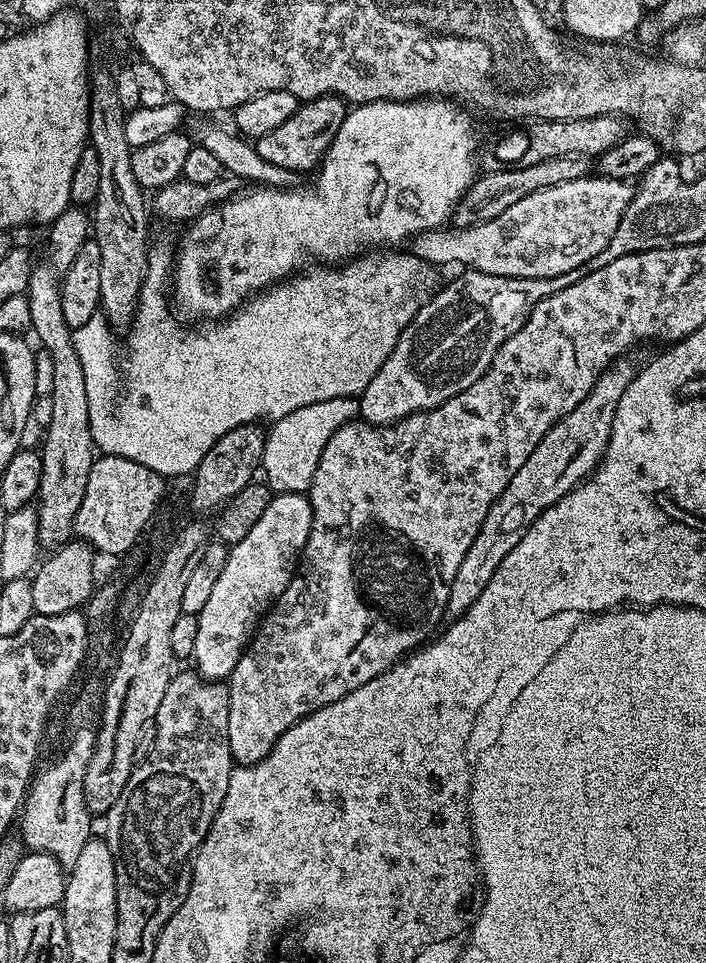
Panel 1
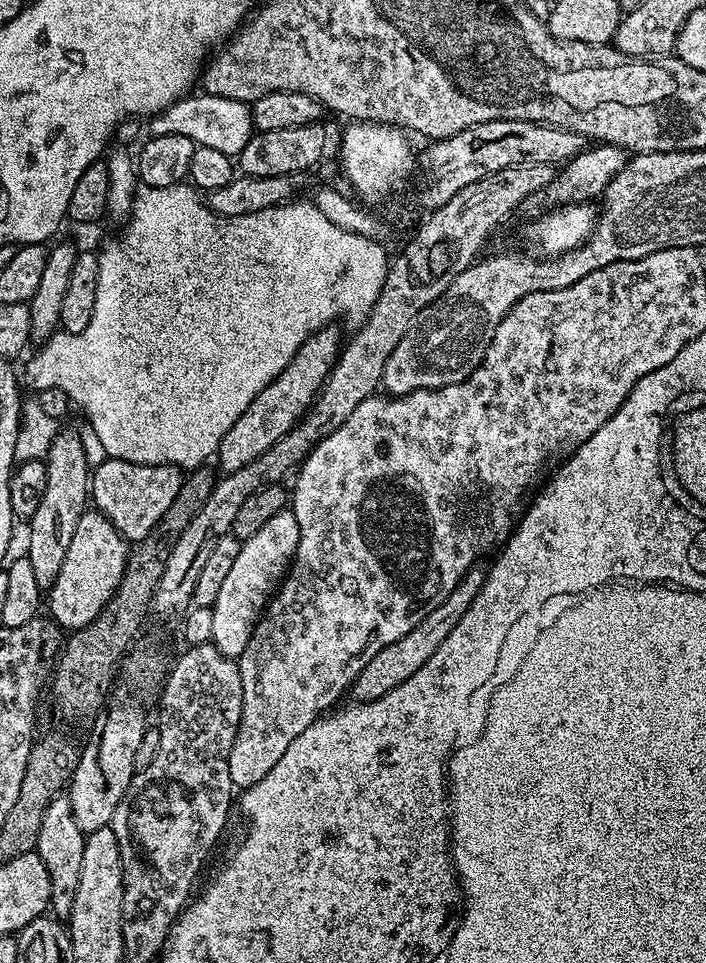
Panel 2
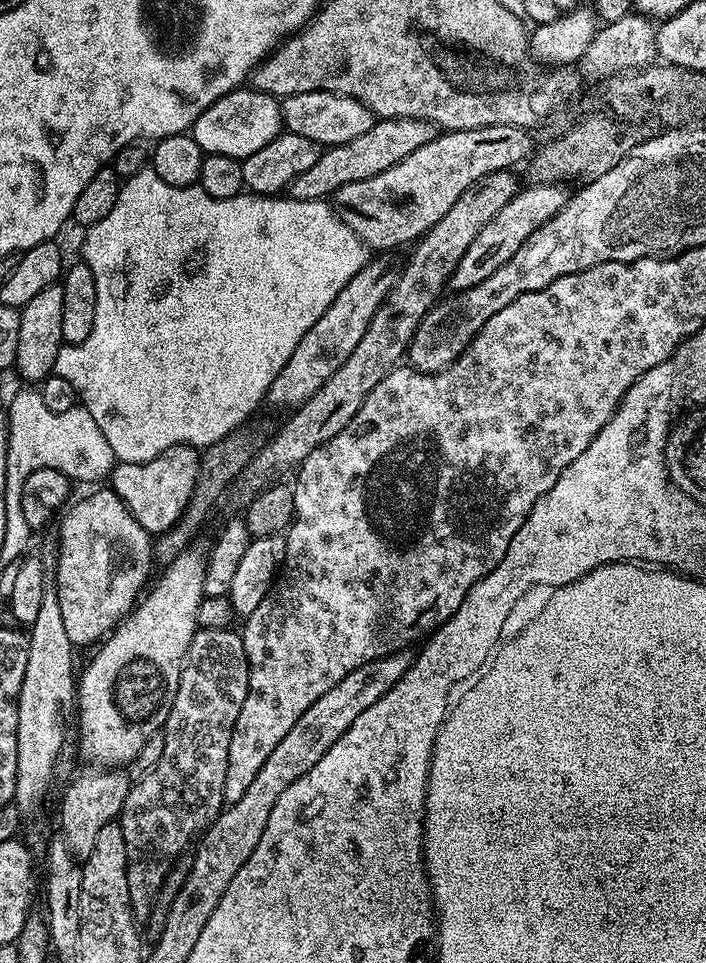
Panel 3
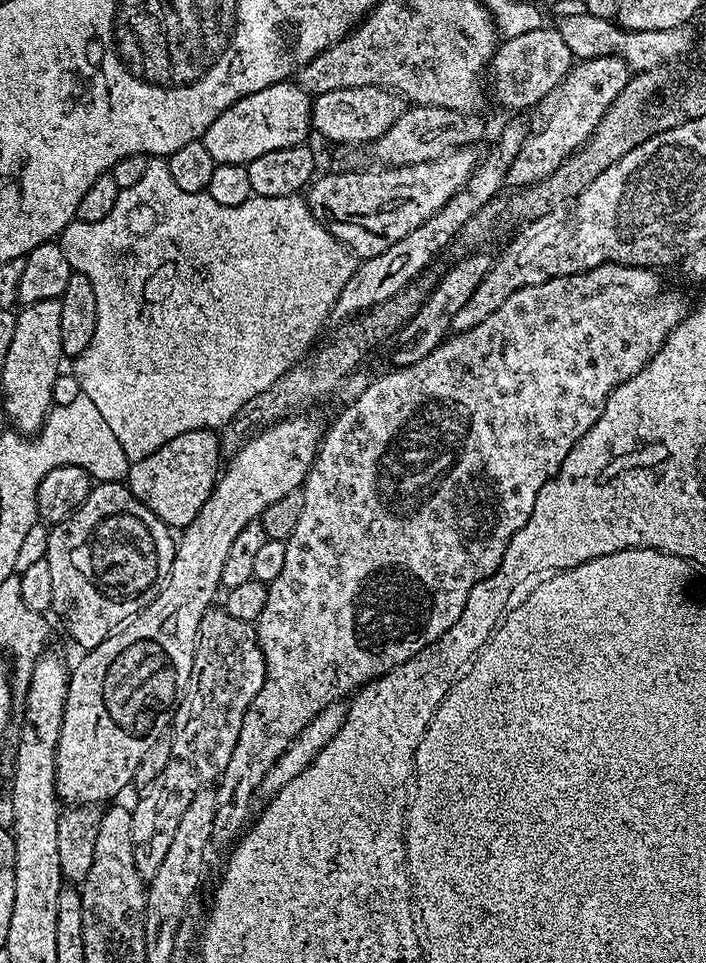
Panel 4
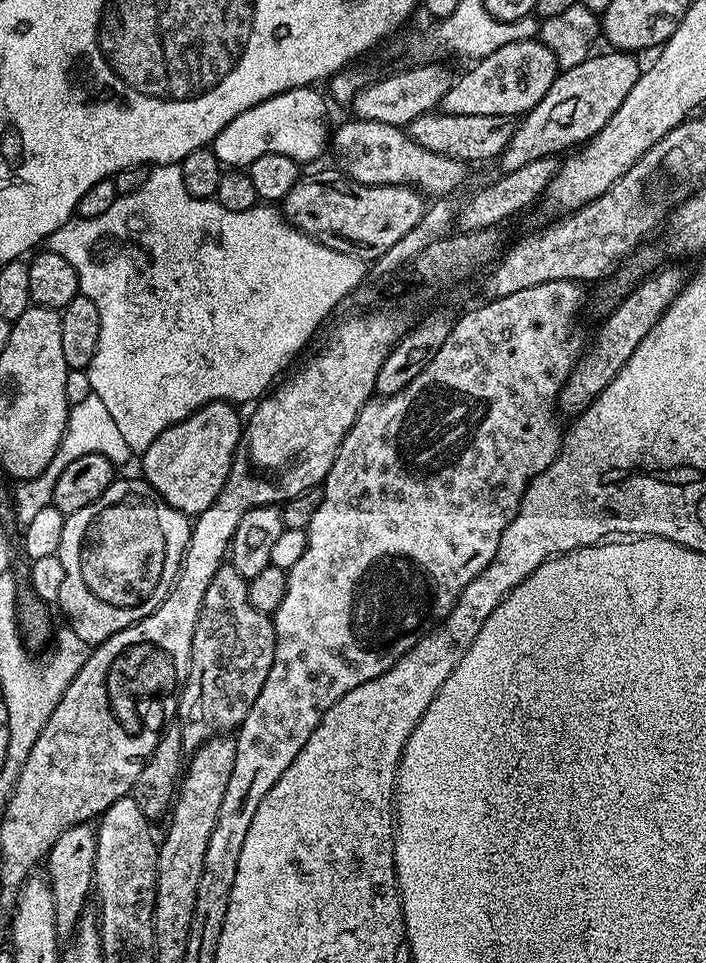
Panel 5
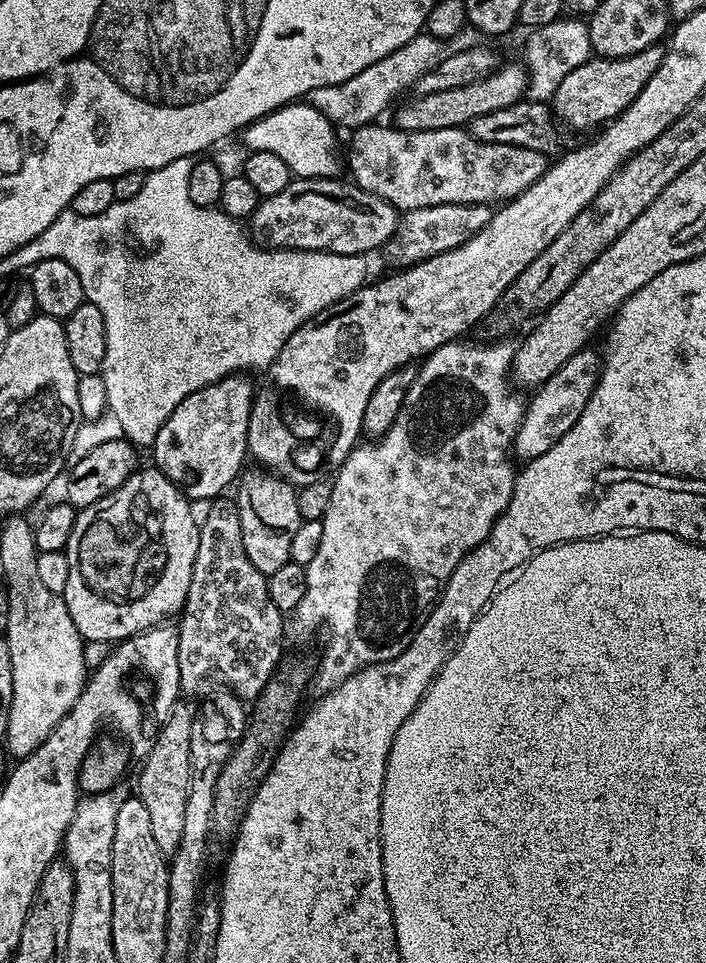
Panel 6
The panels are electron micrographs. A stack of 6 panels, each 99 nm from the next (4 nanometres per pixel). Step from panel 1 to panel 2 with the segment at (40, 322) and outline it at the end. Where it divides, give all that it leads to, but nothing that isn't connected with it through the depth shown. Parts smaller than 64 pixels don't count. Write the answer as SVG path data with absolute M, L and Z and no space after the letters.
M60 430L46 457L46 490L42 490L42 498L26 524L26 528L29 528L26 555L40 589L47 590L54 586L58 570L62 570L62 562L66 562L66 550L70 550L74 530L78 530L78 522L84 517L89 504L90 465L80 441L80 433Z

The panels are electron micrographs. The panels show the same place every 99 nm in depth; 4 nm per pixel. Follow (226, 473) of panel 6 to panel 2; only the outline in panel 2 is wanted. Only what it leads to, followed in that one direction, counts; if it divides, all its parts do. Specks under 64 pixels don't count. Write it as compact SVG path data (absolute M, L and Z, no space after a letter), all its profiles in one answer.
M107 458L91 473L90 500L95 511L101 512L124 535L125 540L135 542L146 538L146 534L150 534L150 530L154 530L158 518L162 518L162 514L166 514L170 502L174 502L174 498L177 497L184 477L185 473L181 469L175 468L173 464L135 464L125 460Z

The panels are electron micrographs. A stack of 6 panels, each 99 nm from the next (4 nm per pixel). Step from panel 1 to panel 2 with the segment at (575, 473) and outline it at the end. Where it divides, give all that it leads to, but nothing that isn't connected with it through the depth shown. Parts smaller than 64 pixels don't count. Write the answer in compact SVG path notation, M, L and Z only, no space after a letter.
M480 566L471 568L460 579L458 586L454 586L454 590L448 595L446 602L442 602L442 606L430 610L430 614L426 614L426 618L422 618L422 622L418 622L418 626L414 626L414 630L410 630L410 634L406 634L402 638L398 638L398 642L378 650L378 654L374 654L374 658L370 658L366 670L362 670L362 674L358 674L358 678L354 678L350 689L350 696L356 699L353 701L363 705L371 700L380 700L382 694L390 694L393 692L394 686L402 686L406 682L406 678L414 675L429 660L430 654L434 654L434 650L438 650L438 646L442 646L442 642L446 642L450 630L454 630L454 626L458 626L458 622L462 622L462 614L466 614L466 610L470 610L478 590L482 590L485 575L483 567L481 569Z

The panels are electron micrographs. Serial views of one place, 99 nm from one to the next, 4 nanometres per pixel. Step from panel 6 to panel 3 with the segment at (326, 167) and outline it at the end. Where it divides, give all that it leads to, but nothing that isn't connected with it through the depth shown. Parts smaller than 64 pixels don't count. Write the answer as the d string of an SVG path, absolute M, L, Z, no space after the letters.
M241 86L202 110L200 117L192 124L190 135L205 154L226 154L243 162L250 154L254 154L254 150L262 150L262 146L280 135L281 131L280 100L266 92Z

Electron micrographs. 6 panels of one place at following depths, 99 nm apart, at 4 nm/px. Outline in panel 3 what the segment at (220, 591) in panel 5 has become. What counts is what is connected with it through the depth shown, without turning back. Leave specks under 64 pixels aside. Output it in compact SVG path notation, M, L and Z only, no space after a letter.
M200 628L194 634L178 682L178 694L162 729L162 758L129 787L118 817L128 859L126 886L130 886L132 914L140 922L147 921L157 907L164 881L183 857L180 855L189 851L198 834L203 834L225 807L230 738L248 693L244 637L239 631L232 631Z

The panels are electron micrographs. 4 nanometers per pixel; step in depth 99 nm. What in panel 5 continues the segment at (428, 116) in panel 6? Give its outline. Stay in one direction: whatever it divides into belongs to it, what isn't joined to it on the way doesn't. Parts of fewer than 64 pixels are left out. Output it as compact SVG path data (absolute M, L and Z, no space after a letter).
M539 38L510 42L502 50L494 50L486 58L475 61L469 72L453 79L440 99L439 111L446 114L490 114L509 118L523 117L524 113L538 106L546 98L546 90L558 75L556 56Z

